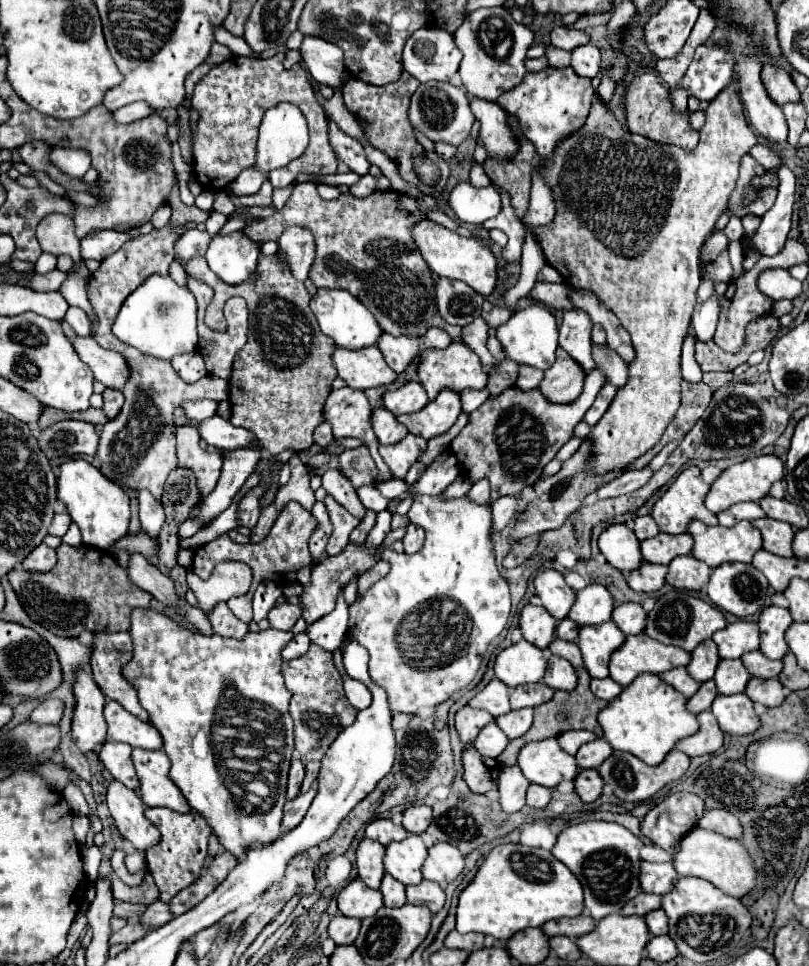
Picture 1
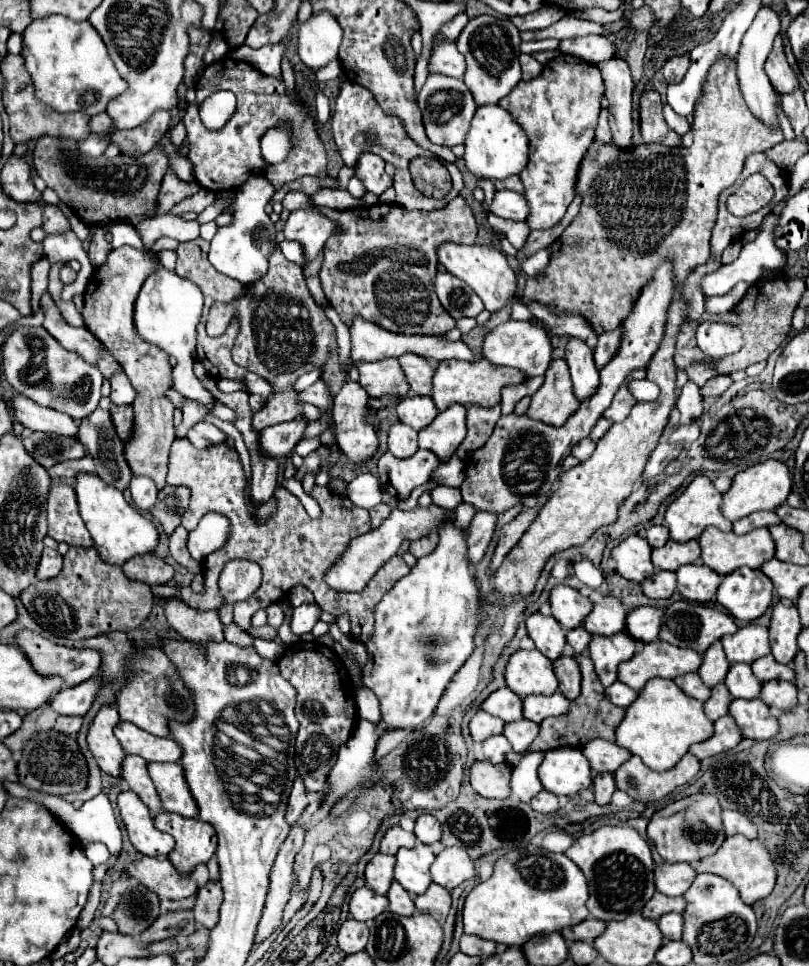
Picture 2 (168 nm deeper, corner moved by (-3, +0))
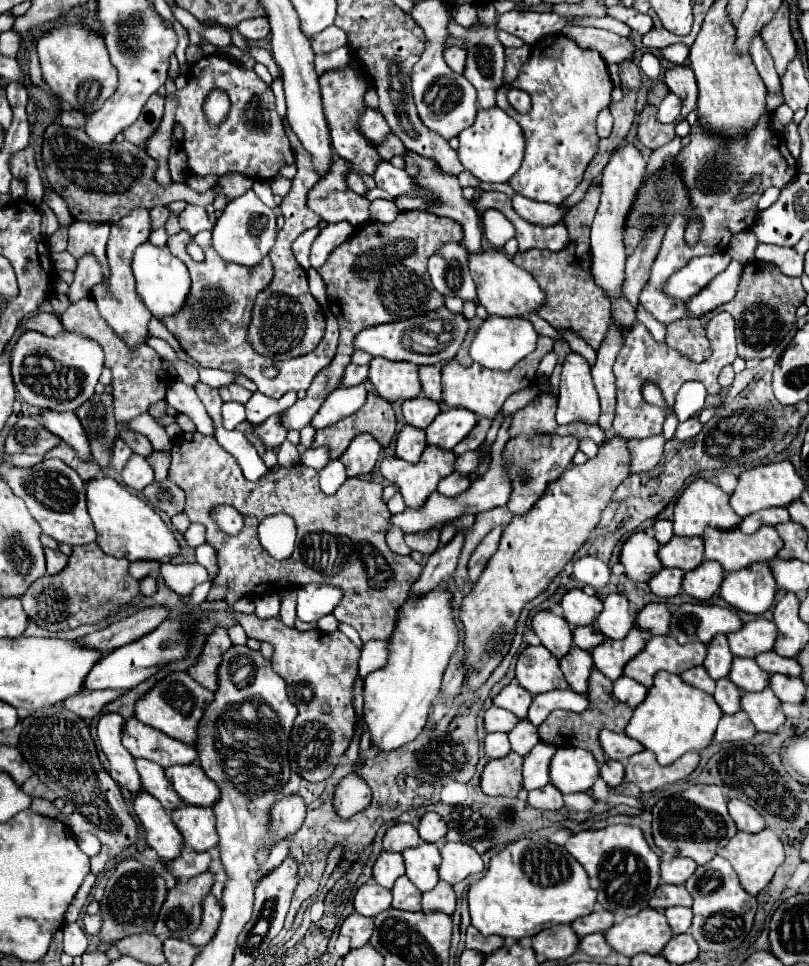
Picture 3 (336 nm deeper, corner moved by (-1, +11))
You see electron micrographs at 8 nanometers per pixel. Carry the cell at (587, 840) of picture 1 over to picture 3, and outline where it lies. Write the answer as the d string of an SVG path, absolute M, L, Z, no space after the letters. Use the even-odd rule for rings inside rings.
M615 824L603 830L585 830L573 834L567 844L567 852L585 868L591 888L597 890L597 904L603 910L613 912L617 918L625 918L641 912L649 906L649 900L659 884L659 856L649 848L643 832L635 826Z

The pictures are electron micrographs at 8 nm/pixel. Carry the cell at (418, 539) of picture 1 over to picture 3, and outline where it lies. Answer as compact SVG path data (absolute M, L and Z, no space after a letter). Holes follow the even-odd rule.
M431 528L431 530L415 532L415 534L405 534L405 542L411 550L431 556L431 552L435 552L439 548L439 530Z

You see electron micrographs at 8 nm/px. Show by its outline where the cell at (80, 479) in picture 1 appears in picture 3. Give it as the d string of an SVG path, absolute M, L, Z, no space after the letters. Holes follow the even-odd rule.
M103 476L87 482L87 508L95 524L97 544L109 556L127 558L129 562L137 560L163 562L167 558L175 558L181 554L181 546L175 534L163 522L163 518L139 496L131 494L125 486L121 486L113 478Z

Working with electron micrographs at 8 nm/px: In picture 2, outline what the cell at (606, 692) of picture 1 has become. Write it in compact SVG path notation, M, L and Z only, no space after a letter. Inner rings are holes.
M617 681L617 683L613 683L613 685L609 685L605 689L605 695L609 697L611 703L615 703L619 707L629 707L633 703L633 699L637 697L637 691L633 691L631 687L623 685L621 681Z

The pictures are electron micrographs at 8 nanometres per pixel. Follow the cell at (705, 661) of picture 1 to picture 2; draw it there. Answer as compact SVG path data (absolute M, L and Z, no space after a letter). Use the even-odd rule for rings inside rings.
M719 641L711 643L709 649L705 651L703 655L703 663L699 667L699 677L703 679L703 683L707 687L715 687L719 681L725 679L729 671L729 661L725 659L725 653L723 653L723 647Z

